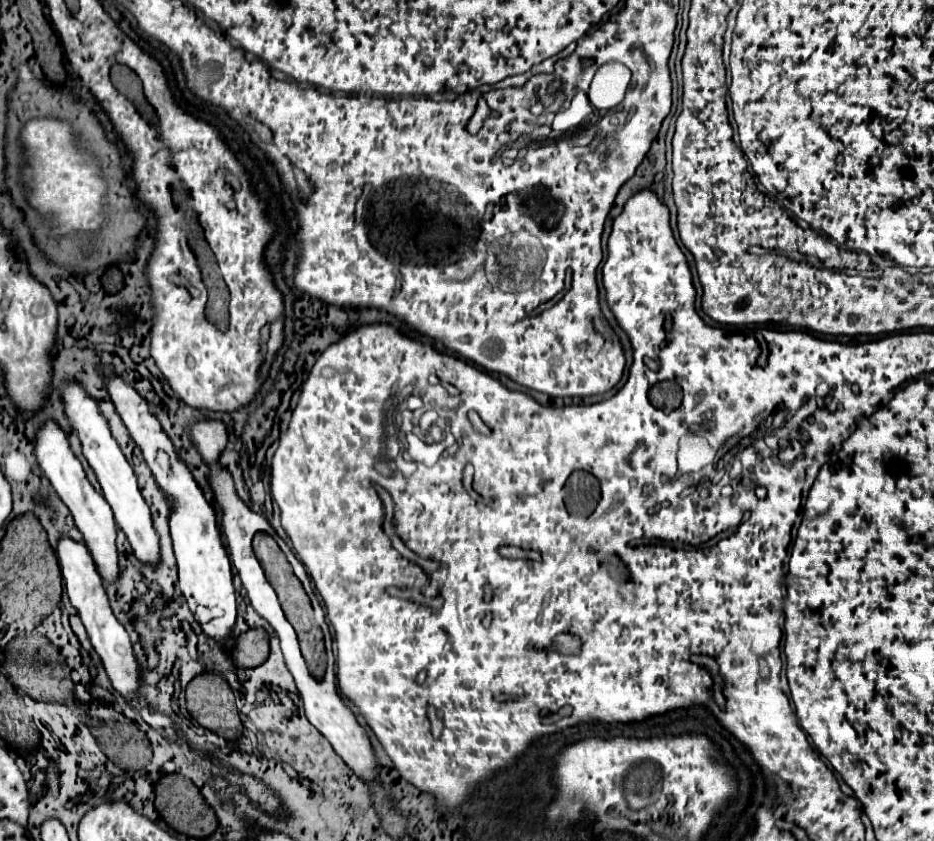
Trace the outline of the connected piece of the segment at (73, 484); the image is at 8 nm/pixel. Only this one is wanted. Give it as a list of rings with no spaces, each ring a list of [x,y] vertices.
[[[49,419],[39,427],[39,431],[35,435],[35,455],[37,455],[37,461],[39,461],[45,477],[55,487],[57,495],[71,509],[71,513],[75,517],[75,525],[79,527],[79,531],[85,537],[85,545],[97,565],[99,575],[107,581],[115,581],[117,573],[119,573],[119,565],[117,565],[117,549],[115,549],[113,511],[111,511],[109,503],[105,501],[105,497],[101,493],[97,493],[93,489],[93,485],[87,481],[81,461],[73,455],[73,451],[69,447],[67,433],[61,429],[61,425],[55,419]]]

